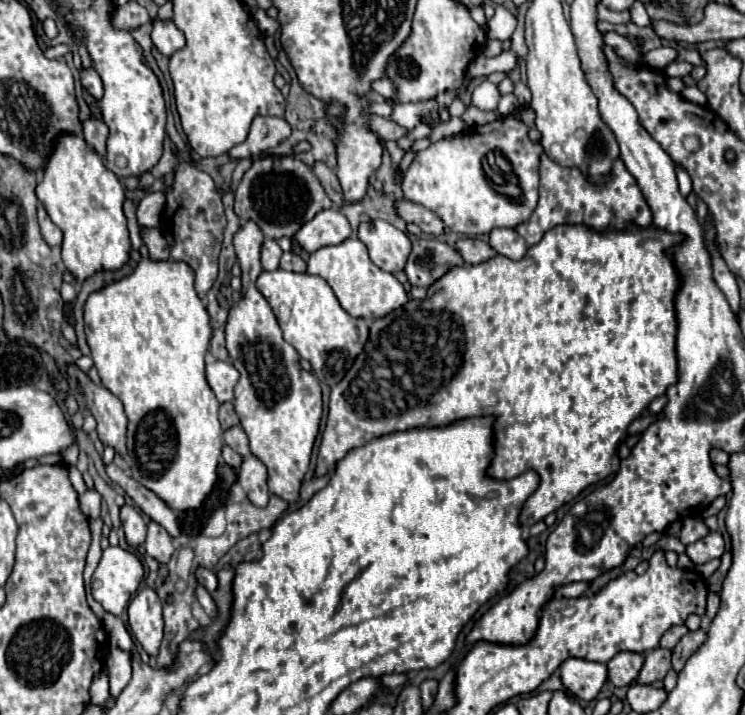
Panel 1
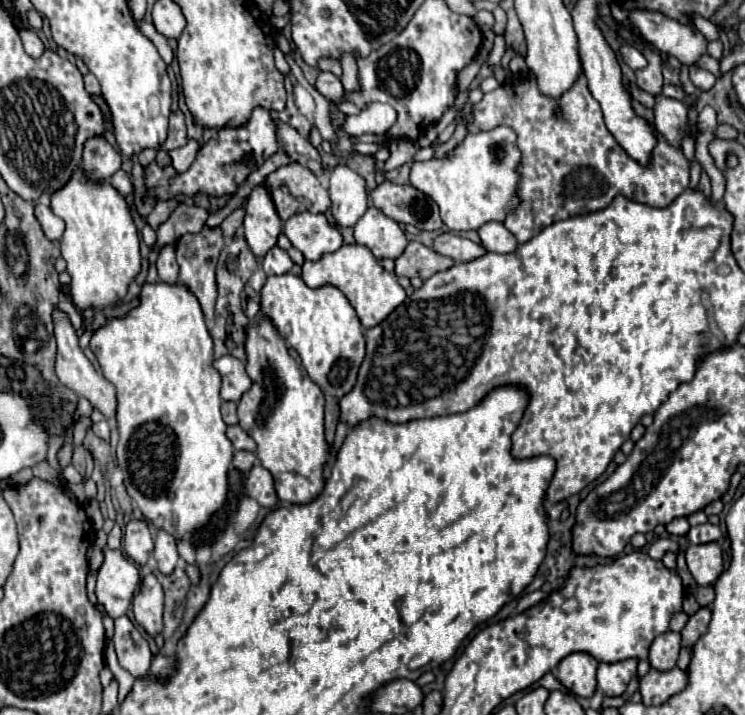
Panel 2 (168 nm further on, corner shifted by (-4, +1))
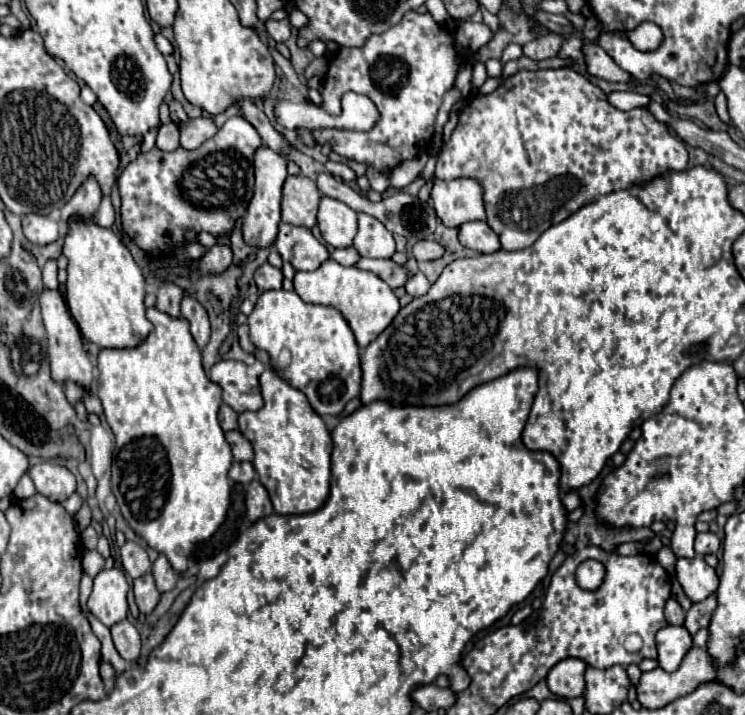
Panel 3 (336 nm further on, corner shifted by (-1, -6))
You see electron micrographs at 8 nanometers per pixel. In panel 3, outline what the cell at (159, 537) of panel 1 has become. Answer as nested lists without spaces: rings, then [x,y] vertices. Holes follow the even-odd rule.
[[[159,555],[159,559],[153,563],[153,577],[155,577],[157,589],[161,593],[171,591],[175,587],[175,581],[177,581],[173,567],[167,563],[167,559],[163,559],[163,555]]]

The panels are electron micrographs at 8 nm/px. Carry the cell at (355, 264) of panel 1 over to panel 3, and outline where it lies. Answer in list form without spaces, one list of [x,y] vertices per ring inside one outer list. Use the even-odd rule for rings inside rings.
[[[327,259],[315,271],[295,273],[293,289],[305,303],[335,307],[347,319],[361,349],[365,349],[373,339],[377,339],[401,309],[399,299],[395,297],[393,289],[387,287],[387,283],[383,283],[383,279],[357,267],[343,267],[331,259]]]

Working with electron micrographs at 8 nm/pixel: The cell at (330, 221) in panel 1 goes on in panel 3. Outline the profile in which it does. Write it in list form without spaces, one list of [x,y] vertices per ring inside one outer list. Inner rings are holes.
[[[279,223],[275,247],[281,259],[291,263],[295,271],[315,271],[323,261],[329,259],[327,247],[305,227]]]

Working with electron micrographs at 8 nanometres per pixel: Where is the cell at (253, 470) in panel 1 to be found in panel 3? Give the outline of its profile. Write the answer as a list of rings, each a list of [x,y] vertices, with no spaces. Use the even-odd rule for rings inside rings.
[[[253,479],[249,489],[247,489],[247,497],[245,497],[245,505],[247,505],[247,517],[251,521],[257,521],[261,517],[267,517],[273,513],[273,505],[269,501],[267,489],[259,483],[259,479]]]

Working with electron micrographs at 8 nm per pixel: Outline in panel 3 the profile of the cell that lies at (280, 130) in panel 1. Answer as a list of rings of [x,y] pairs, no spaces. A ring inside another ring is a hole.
[[[231,117],[219,129],[219,133],[197,149],[189,151],[177,147],[175,151],[161,151],[153,147],[147,153],[139,153],[119,175],[119,195],[121,195],[121,223],[123,231],[131,241],[145,253],[159,257],[161,253],[173,253],[173,249],[187,245],[187,231],[195,233],[195,241],[201,231],[207,231],[215,237],[229,237],[235,221],[241,219],[247,211],[247,205],[253,197],[253,153],[261,145],[259,133],[243,117]]]

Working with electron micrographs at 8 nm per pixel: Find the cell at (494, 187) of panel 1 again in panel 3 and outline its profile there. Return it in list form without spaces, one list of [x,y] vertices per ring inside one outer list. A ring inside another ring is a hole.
[[[453,179],[453,181],[433,181],[431,189],[433,207],[437,217],[447,227],[459,227],[465,221],[485,221],[483,189],[475,179]]]

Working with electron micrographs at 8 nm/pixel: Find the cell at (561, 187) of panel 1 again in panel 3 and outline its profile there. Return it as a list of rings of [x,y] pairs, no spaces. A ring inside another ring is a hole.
[[[539,69],[539,71],[517,71],[515,75],[505,77],[493,93],[487,93],[487,95],[477,93],[477,95],[465,99],[465,105],[459,111],[459,121],[457,121],[449,141],[445,143],[445,149],[441,151],[441,155],[437,159],[435,177],[437,179],[469,177],[469,179],[479,181],[479,185],[483,187],[487,225],[499,235],[503,251],[517,251],[517,249],[531,247],[543,231],[547,231],[551,225],[561,223],[571,213],[575,213],[579,207],[595,201],[599,195],[607,195],[607,193],[619,191],[619,189],[627,189],[635,183],[643,183],[647,179],[653,179],[655,175],[661,175],[665,171],[683,171],[683,169],[687,169],[687,149],[685,149],[683,141],[673,137],[663,123],[655,121],[653,115],[645,107],[637,107],[637,109],[631,109],[631,111],[619,111],[619,109],[615,109],[607,103],[607,97],[599,87],[591,85],[583,75],[575,73],[573,69],[547,69],[547,71]]]

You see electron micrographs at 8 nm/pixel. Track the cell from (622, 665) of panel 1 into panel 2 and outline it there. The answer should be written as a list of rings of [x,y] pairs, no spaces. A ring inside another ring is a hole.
[[[634,658],[620,660],[614,664],[600,664],[598,666],[598,688],[606,696],[620,696],[626,690],[628,682],[634,678],[636,666],[638,666],[638,660]]]

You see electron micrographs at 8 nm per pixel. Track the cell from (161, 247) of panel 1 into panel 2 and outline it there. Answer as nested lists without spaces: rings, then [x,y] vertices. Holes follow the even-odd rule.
[[[166,244],[160,248],[156,268],[158,268],[158,276],[162,282],[168,282],[168,284],[178,282],[178,264],[176,264],[176,254],[174,254],[172,244]]]

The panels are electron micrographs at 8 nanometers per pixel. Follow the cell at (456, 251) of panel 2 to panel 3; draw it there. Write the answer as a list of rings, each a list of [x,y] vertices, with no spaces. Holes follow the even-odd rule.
[[[417,241],[413,245],[413,255],[417,261],[431,261],[445,253],[445,249],[435,241]]]

